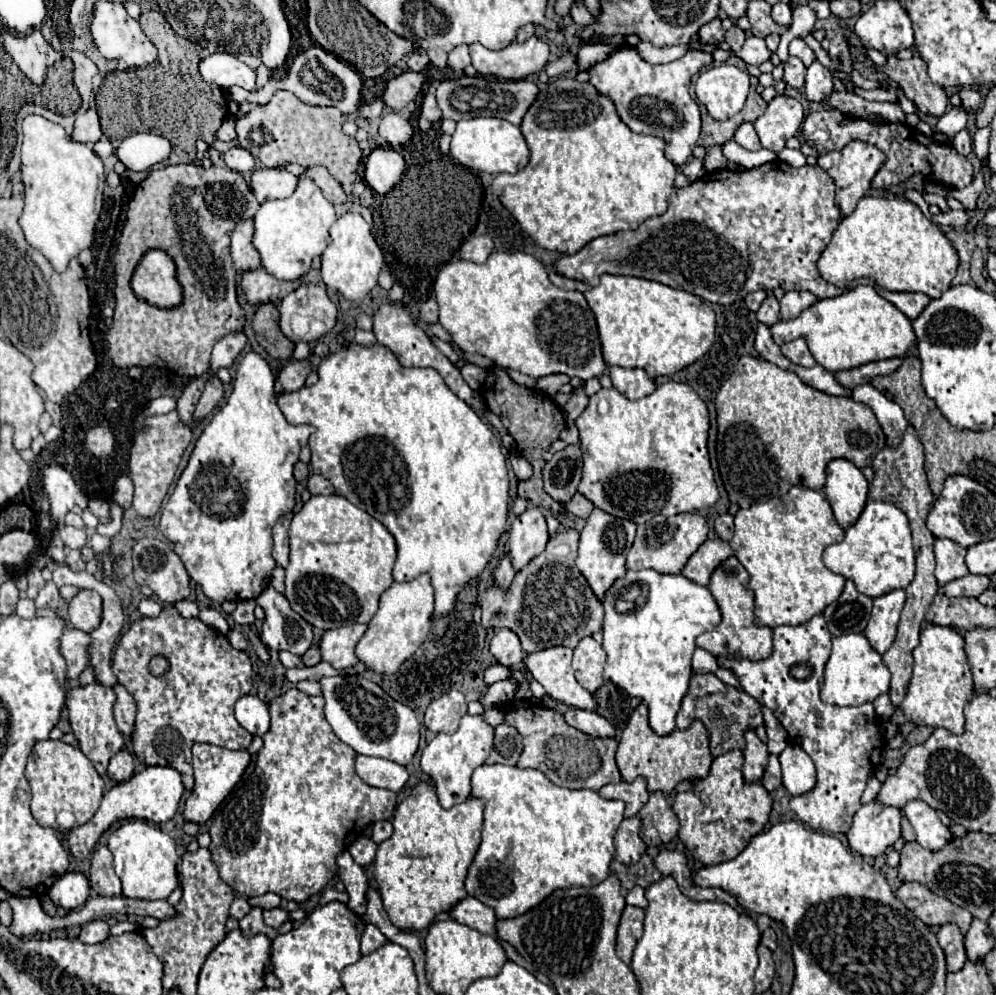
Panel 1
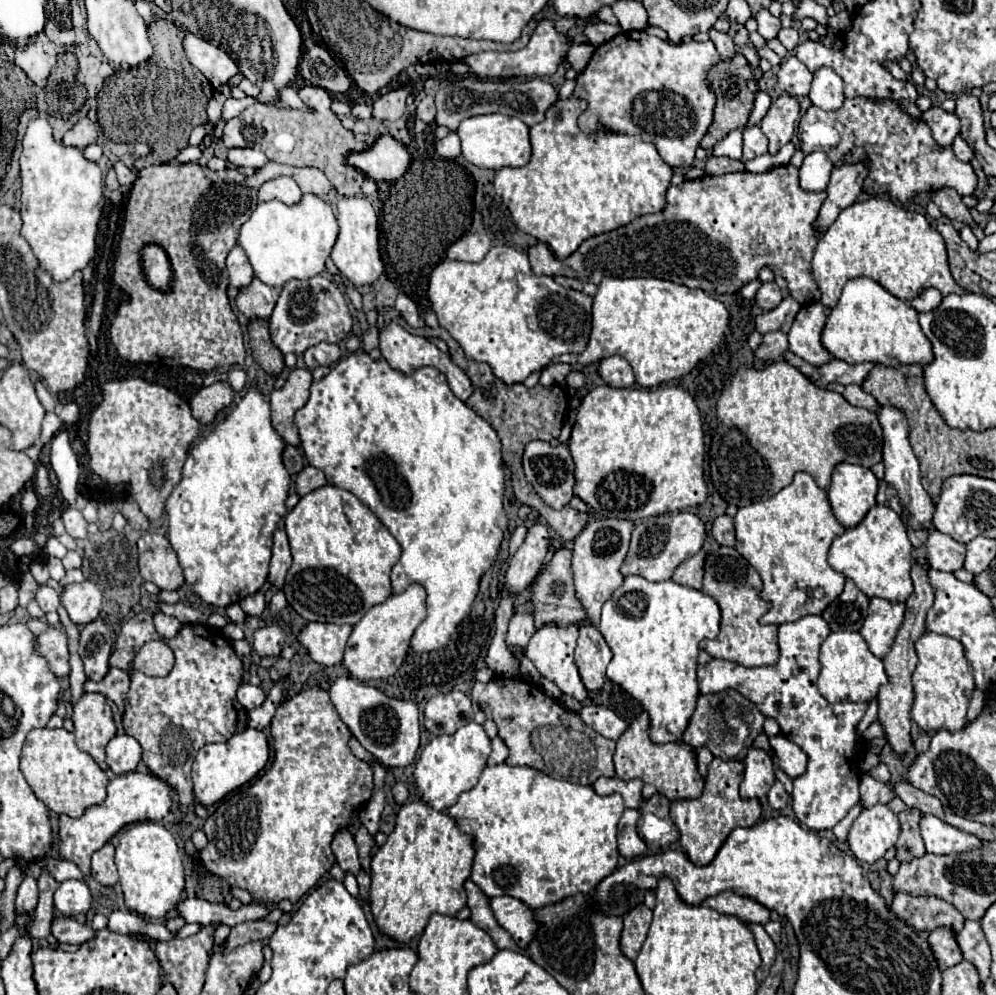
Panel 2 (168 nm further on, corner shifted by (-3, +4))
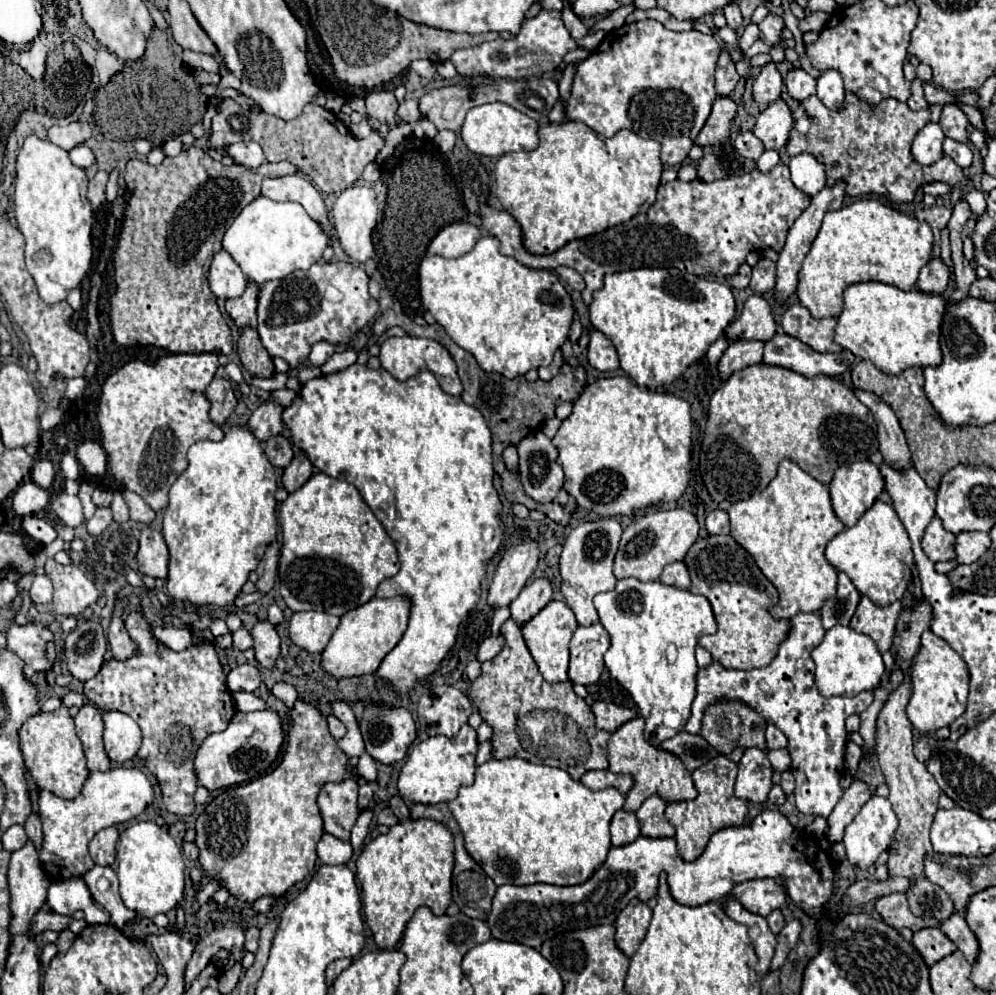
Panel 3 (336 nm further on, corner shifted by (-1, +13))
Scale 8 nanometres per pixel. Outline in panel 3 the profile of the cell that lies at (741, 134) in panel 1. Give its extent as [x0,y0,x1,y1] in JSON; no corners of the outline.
[734,131,764,159]

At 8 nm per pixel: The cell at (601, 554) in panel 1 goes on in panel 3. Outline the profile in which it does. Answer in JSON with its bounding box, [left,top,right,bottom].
[560,517,622,625]

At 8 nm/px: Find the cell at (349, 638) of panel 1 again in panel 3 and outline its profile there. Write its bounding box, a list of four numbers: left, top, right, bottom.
[288,611,340,653]

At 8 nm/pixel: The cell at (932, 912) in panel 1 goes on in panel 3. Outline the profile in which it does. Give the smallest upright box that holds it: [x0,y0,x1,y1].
[876,893,942,931]

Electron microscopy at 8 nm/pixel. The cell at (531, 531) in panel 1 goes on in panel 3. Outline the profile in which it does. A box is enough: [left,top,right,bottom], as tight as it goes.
[488,539,540,609]

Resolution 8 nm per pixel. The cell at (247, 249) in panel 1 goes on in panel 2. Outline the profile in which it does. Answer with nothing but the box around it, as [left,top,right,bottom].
[226,246,252,290]

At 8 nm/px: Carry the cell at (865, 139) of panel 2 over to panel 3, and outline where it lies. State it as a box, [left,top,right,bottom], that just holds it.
[786,93,964,203]

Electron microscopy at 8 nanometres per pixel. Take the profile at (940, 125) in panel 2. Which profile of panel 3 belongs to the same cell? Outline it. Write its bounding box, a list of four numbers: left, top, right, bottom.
[912,123,944,165]

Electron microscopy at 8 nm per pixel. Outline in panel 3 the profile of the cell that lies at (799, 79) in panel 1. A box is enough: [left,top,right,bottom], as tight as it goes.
[786,65,816,101]

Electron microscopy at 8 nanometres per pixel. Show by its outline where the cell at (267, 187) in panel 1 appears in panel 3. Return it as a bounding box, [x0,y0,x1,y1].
[262,173,330,235]

